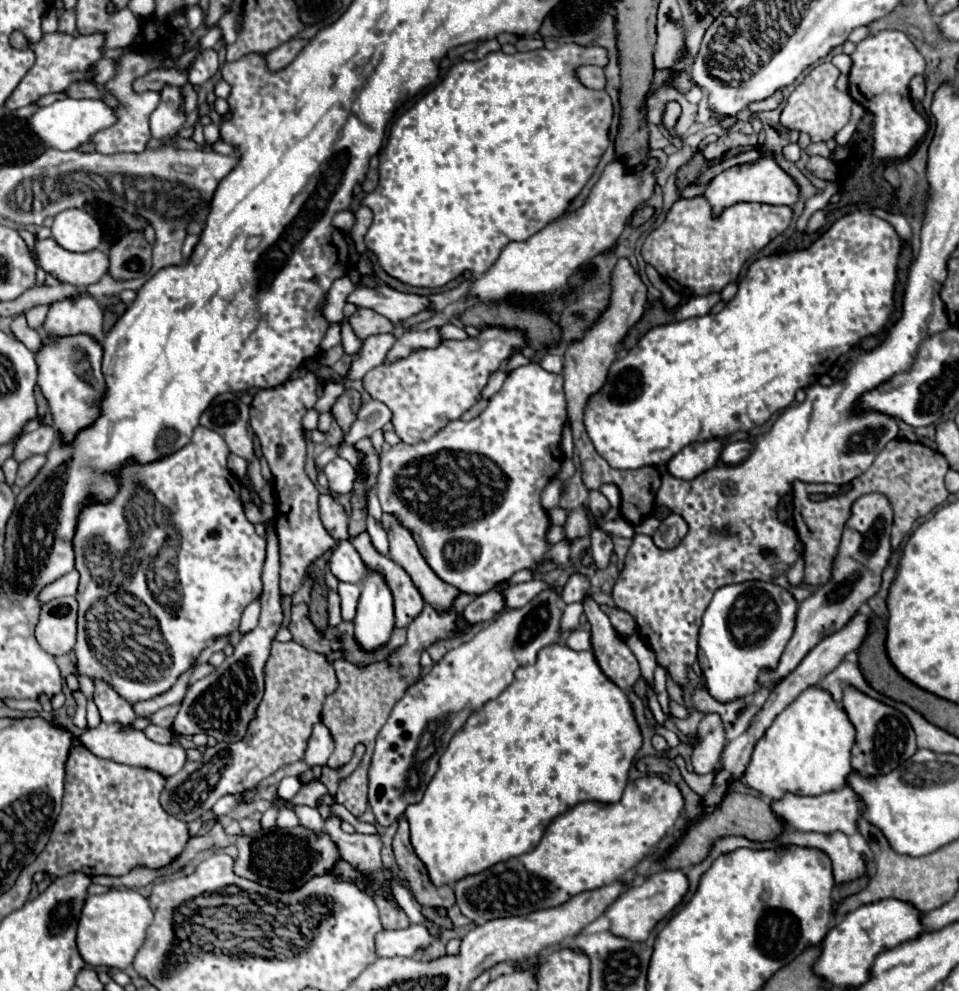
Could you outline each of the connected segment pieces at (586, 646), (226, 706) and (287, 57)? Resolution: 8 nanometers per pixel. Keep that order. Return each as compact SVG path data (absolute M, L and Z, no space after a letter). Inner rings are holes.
M572 630L566 644L572 648L572 650L590 650L592 648L592 642L590 642L590 632L586 630Z
M266 524L266 532L268 532L268 536L266 536L268 554L266 554L266 564L264 564L264 572L262 572L264 590L260 596L260 604L262 604L260 622L252 632L248 632L236 644L236 650L230 658L226 658L212 674L194 682L192 686L188 686L182 706L172 724L172 730L176 734L194 736L194 734L204 732L206 736L214 738L216 742L226 742L226 744L244 740L244 736L248 734L248 724L252 722L252 716L256 716L256 704L260 704L260 700L264 696L264 664L270 656L270 644L282 622L279 590L279 543L272 524Z
M290 40L290 42L284 42L282 46L278 46L276 50L268 52L268 54L264 56L268 70L276 72L276 70L286 68L286 66L298 56L298 52L300 52L306 44L308 44L306 40Z

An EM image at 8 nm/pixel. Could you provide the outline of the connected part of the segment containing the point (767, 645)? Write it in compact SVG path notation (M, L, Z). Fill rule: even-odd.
M748 580L744 584L722 586L714 592L700 626L698 662L708 692L716 700L730 702L758 692L760 670L776 668L788 640L792 638L796 610L798 604L794 596L774 582Z

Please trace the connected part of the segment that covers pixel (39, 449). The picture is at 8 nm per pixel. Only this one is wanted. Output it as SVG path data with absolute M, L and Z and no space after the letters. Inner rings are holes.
M42 424L38 430L24 434L14 448L16 462L24 462L26 458L30 458L34 454L46 454L50 450L50 446L52 446L50 442L54 442L54 438L56 438L56 430L48 424Z

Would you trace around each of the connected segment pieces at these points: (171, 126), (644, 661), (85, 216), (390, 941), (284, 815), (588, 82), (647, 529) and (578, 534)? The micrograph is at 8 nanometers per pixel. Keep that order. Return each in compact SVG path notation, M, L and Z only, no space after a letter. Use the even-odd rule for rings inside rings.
M166 86L158 108L150 116L150 130L156 140L174 140L186 122L186 112L180 108L180 88Z
M636 634L627 636L625 642L639 663L642 678L653 688L657 666L653 650Z
M70 208L54 216L52 238L70 252L88 252L100 246L102 232L88 212Z
M408 926L404 930L384 930L376 936L378 958L394 956L416 956L420 950L428 948L432 942L430 932L424 926Z
M282 808L280 814L278 814L278 826L280 828L292 828L292 826L298 826L298 818L292 810L286 810Z
M582 66L582 68L578 68L578 78L586 88L592 88L592 90L604 90L604 86L606 86L604 70L598 68L598 66Z
M650 516L648 520L642 520L640 524L636 524L636 526L634 526L634 532L636 532L636 534L646 534L646 536L652 536L656 528L658 528L658 520Z
M584 506L572 510L564 522L564 540L566 542L574 542L576 538L586 538L592 530L588 512Z

